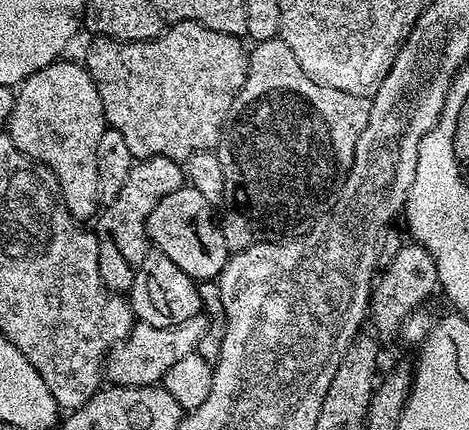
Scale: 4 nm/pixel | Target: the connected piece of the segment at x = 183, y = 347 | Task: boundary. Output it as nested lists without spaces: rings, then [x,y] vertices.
[[[201,314],[194,318],[186,318],[178,326],[150,326],[149,324],[133,323],[132,332],[127,338],[120,341],[110,349],[104,360],[103,375],[108,376],[113,385],[121,388],[159,385],[164,379],[166,370],[174,366],[174,362],[186,358],[186,354],[196,351],[199,340],[208,335],[210,325],[209,317]]]

